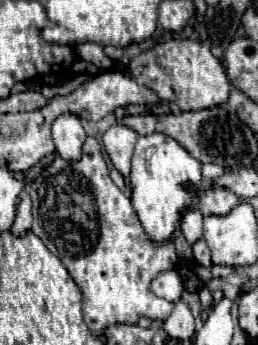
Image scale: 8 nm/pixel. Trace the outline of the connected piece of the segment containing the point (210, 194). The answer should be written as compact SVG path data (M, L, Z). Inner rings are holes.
M206 189L202 193L202 205L198 205L198 209L204 217L208 217L208 215L226 215L238 203L240 203L240 199L228 189Z

